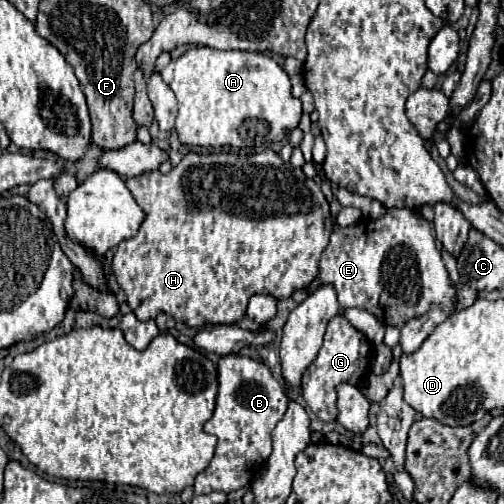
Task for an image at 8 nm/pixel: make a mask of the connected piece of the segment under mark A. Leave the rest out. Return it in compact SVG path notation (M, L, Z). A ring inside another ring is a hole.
M193 47L189 49L185 55L173 59L163 71L161 71L163 81L171 87L171 91L177 97L179 103L179 115L175 119L175 129L179 133L179 141L185 145L201 145L201 147L255 147L257 151L263 149L263 143L271 143L271 141L283 141L301 121L301 101L295 99L291 95L291 83L289 83L289 75L283 71L283 67L279 67L271 57L263 55L263 53L251 53L251 51L217 51L211 47Z

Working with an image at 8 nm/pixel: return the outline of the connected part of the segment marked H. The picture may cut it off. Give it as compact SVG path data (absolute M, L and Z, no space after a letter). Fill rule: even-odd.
M265 149L265 151L255 153L255 155L247 155L247 157L233 155L233 153L209 153L209 155L187 153L187 155L183 155L181 163L177 167L173 167L167 175L163 175L161 171L155 169L155 171L125 179L125 185L133 193L137 205L141 205L141 209L145 211L145 219L139 227L139 233L133 239L125 239L115 247L113 273L115 273L121 289L127 295L129 307L133 309L137 319L141 319L141 321L155 319L163 311L163 313L169 313L171 317L175 317L177 321L183 321L189 327L201 327L205 323L233 325L245 317L249 297L253 297L257 293L265 293L265 295L273 295L275 299L285 299L285 297L291 297L293 291L297 291L297 289L307 289L317 277L319 257L321 257L323 249L327 247L329 233L331 233L329 203L327 203L325 195L321 193L321 187L317 187L317 183L313 179L305 177L305 173L301 169L295 169L295 181L293 181L291 163L283 161L271 149Z

